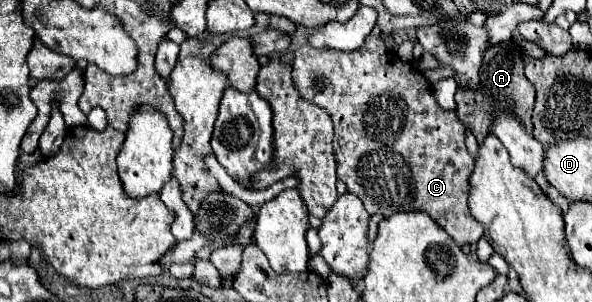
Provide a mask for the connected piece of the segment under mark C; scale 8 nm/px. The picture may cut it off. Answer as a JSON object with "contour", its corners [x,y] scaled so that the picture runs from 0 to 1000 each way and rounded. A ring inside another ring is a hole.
{"contour":[[[623,116],[623,123],[617,129],[617,156],[610,156],[610,162],[603,162],[603,169],[590,169],[590,175],[573,169],[573,162],[532,162],[532,156],[525,156],[525,149],[505,156],[505,162],[498,169],[492,255],[495,255],[498,295],[505,301],[505,315],[508,315],[515,334],[532,341],[532,348],[539,348],[539,354],[546,354],[546,361],[556,368],[556,381],[559,381],[559,394],[563,394],[563,407],[566,407],[566,487],[563,487],[563,493],[566,493],[566,533],[569,533],[569,593],[586,613],[590,639],[603,646],[603,652],[613,666],[613,679],[617,679],[617,692],[620,692],[623,712],[637,712],[637,705],[640,705],[640,712],[647,712],[647,719],[660,719],[660,712],[677,705],[677,699],[711,699],[711,705],[721,705],[731,732],[742,732],[742,745],[758,772],[758,785],[762,785],[772,811],[782,818],[782,811],[796,811],[796,805],[806,805],[806,798],[809,798],[809,785],[816,778],[816,752],[809,745],[809,732],[802,732],[802,725],[796,719],[792,679],[789,679],[792,626],[796,626],[792,586],[796,586],[796,573],[799,573],[799,546],[802,546],[802,540],[799,540],[799,526],[792,520],[789,487],[785,487],[785,421],[782,421],[779,401],[772,394],[769,368],[755,368],[755,361],[748,361],[748,354],[738,341],[738,328],[735,328],[735,315],[731,315],[731,295],[728,295],[728,275],[715,255],[711,235],[704,235],[704,228],[701,228],[698,215],[691,215],[691,209],[681,209],[674,189],[657,182],[657,169],[654,169],[654,156],[650,156],[650,142],[647,142],[644,123]],[[532,248],[552,255],[552,262],[556,262],[556,288],[549,288],[546,301],[529,295],[529,255],[532,255]]]}

